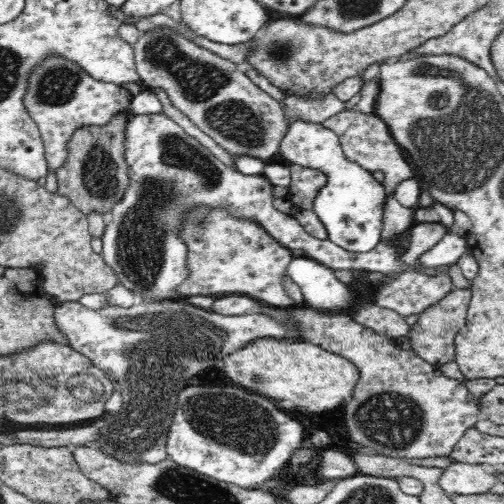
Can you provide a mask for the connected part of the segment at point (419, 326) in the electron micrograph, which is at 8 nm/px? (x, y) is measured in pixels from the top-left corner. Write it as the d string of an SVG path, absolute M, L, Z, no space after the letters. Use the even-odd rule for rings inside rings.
M451 288L450 292L436 304L419 314L419 320L411 326L410 341L414 352L433 365L448 364L456 360L456 334L466 325L466 316L472 298L471 288Z

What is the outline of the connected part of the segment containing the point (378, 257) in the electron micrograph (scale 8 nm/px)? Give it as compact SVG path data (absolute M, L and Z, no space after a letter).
M162 112L151 114L151 115L137 115L134 119L135 122L128 122L126 128L126 142L127 142L127 152L125 153L125 158L127 158L126 163L130 167L130 184L128 184L128 190L126 192L126 196L124 196L124 200L116 204L114 208L112 208L112 212L109 213L107 220L108 224L106 226L106 232L104 232L104 236L102 236L103 242L103 253L101 254L104 257L104 260L108 265L110 265L114 271L116 271L116 276L118 278L118 282L124 284L127 288L132 290L136 297L142 296L146 299L170 299L170 298L180 298L176 293L178 287L181 285L181 282L185 279L185 276L188 274L187 271L187 248L186 245L183 243L183 240L179 239L179 224L181 223L181 218L183 217L183 212L192 205L199 205L199 204L206 204L208 207L226 207L232 215L236 217L246 217L252 220L258 221L270 236L274 237L276 241L278 241L281 245L284 245L286 248L290 250L302 250L302 256L308 257L318 261L320 264L329 266L331 269L334 268L354 268L354 270L358 271L372 271L375 270L376 272L383 272L386 273L393 273L397 274L398 272L405 272L405 271L418 271L420 273L424 273L429 277L439 277L443 278L444 281L447 280L446 277L441 274L439 267L414 267L414 265L408 264L402 260L403 250L402 245L400 245L400 235L392 236L389 239L384 239L380 241L376 248L370 250L368 253L354 253L347 250L344 250L341 246L330 242L327 238L324 240L320 240L315 236L308 234L302 228L298 219L296 219L295 215L289 215L285 212L280 212L276 207L274 207L272 196L272 183L266 179L266 176L263 174L242 174L239 170L236 170L232 165L228 165L224 163L224 161L219 160L208 148L205 148L200 141L197 141L195 138L192 138L185 130L179 126L176 121L173 121L167 114Z

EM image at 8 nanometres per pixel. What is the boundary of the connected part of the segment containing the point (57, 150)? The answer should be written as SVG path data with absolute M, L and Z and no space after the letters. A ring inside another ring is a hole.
M50 54L31 68L23 96L26 112L39 128L47 170L57 172L70 157L70 140L80 128L106 126L120 112L129 112L133 95L123 86L95 80L80 64L61 54Z

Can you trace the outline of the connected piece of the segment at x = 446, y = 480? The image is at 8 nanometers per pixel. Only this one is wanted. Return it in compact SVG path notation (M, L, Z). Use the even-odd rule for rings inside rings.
M453 461L444 469L439 483L448 497L490 493L496 481L496 472L486 472L481 464Z

